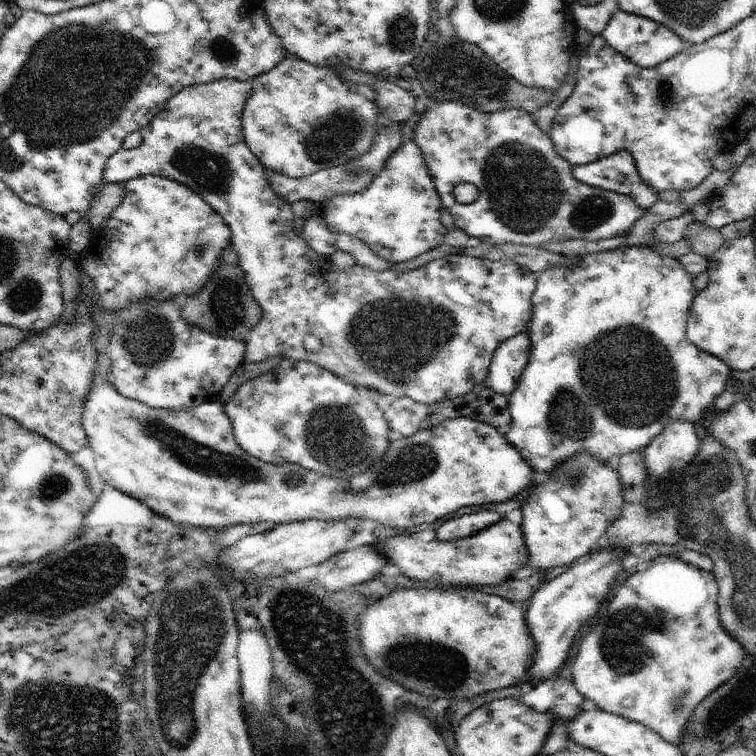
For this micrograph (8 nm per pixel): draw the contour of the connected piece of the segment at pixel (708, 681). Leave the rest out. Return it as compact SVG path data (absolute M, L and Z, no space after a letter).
M658 556L648 570L629 576L604 610L604 616L612 618L600 618L579 646L572 672L580 695L598 709L644 724L667 742L681 746L692 712L744 662L742 644L720 624L717 595L714 572L672 556Z

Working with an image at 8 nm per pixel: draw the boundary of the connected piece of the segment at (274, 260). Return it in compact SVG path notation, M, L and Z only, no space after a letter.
M221 79L212 83L194 84L184 88L177 96L170 98L159 114L148 124L139 134L143 142L138 149L118 150L107 162L102 176L102 182L96 190L96 195L108 184L126 183L132 179L142 176L155 175L184 184L195 194L198 194L202 200L210 204L226 222L230 228L231 244L238 255L238 263L252 296L260 305L263 315L260 322L250 331L245 340L245 361L259 363L272 357L281 356L283 359L292 359L296 362L312 363L340 377L353 387L371 389L372 391L390 396L408 397L419 403L427 405L436 404L446 399L461 397L467 395L477 384L483 383L488 376L489 366L496 349L506 339L516 336L518 333L528 330L531 318L533 317L533 304L531 301L534 294L539 273L532 272L524 266L519 266L514 260L502 258L502 260L489 260L488 258L475 258L464 255L449 255L445 259L434 260L422 268L406 272L395 272L394 270L373 271L364 266L352 265L350 270L338 270L331 264L332 260L323 255L316 254L308 244L303 240L302 233L296 232L294 228L294 212L286 200L276 196L276 192L270 188L268 178L266 178L266 169L260 163L260 160L250 152L242 132L242 110L246 100L252 96L252 84L238 82L238 80Z

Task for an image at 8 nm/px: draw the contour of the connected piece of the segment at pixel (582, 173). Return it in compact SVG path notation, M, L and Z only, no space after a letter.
M624 149L591 164L572 166L572 176L588 186L622 193L644 211L652 208L656 200L661 200L659 191L644 184L642 178L636 175L634 158Z

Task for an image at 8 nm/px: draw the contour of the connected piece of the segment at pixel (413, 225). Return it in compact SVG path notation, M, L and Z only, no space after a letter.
M406 141L384 164L384 168L374 176L370 186L364 193L336 194L330 202L324 206L318 206L316 202L316 216L322 216L328 230L336 232L338 236L350 234L358 240L362 240L378 258L392 260L392 264L410 261L425 252L432 251L442 245L444 236L448 233L447 228L440 222L440 212L444 209L440 196L436 192L432 178L428 172L426 162L422 158L420 148L412 141Z

